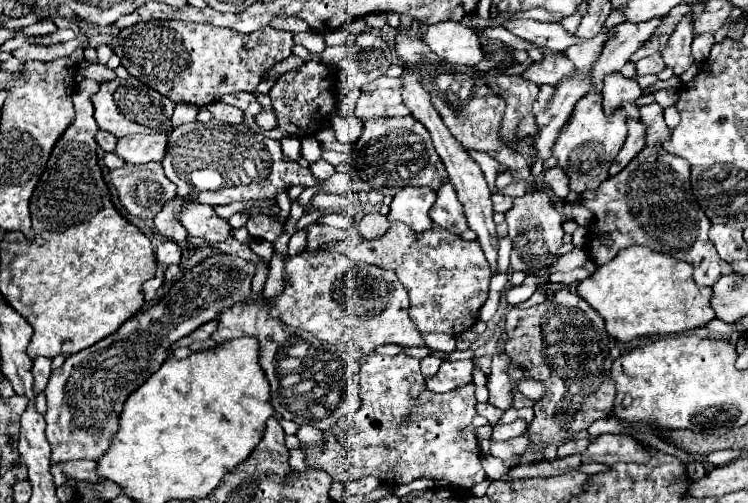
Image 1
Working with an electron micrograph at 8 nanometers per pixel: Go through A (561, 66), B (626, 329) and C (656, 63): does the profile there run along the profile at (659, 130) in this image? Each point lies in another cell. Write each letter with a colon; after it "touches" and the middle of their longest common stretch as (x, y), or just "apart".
A: apart
B: touches (665, 254)
C: apart

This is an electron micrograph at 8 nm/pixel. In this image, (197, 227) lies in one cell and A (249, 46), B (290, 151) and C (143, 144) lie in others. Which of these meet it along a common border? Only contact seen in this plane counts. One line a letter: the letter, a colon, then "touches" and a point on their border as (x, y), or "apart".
A: apart
B: apart
C: apart

